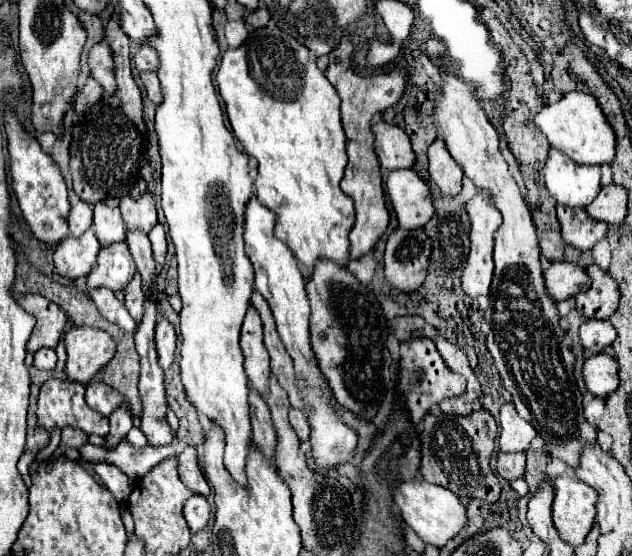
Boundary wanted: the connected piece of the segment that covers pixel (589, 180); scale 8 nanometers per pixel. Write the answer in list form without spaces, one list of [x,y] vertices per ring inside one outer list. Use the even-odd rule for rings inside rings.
[[[559,149],[549,151],[543,175],[549,193],[567,207],[587,207],[601,189],[601,167],[577,165]]]

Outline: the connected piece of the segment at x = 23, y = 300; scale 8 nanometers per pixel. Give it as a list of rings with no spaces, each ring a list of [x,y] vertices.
[[[23,295],[17,299],[17,303],[35,317],[35,329],[27,341],[27,353],[35,353],[41,347],[55,349],[59,335],[71,325],[69,317],[49,299],[41,295]]]

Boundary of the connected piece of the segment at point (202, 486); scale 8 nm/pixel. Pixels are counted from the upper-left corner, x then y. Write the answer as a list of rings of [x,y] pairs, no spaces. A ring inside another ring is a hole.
[[[185,447],[179,455],[177,455],[177,467],[179,467],[179,477],[181,481],[197,495],[209,495],[209,485],[207,479],[199,467],[199,459],[197,459],[197,449],[195,447]]]

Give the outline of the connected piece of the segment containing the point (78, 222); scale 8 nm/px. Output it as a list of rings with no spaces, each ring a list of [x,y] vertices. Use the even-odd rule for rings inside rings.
[[[79,201],[69,211],[69,235],[81,237],[93,225],[93,209],[89,203]]]

